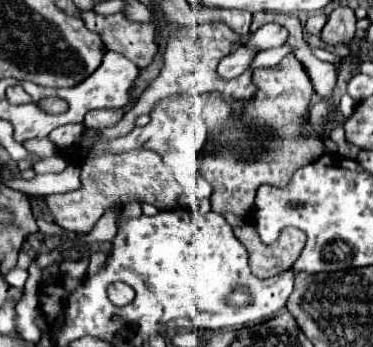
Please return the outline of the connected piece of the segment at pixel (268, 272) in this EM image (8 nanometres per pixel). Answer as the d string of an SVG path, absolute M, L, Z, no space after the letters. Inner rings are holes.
M253 225L233 227L235 237L249 251L251 273L259 279L269 279L281 271L287 271L301 254L306 242L306 235L297 227L285 227L279 239L271 245L261 243Z

